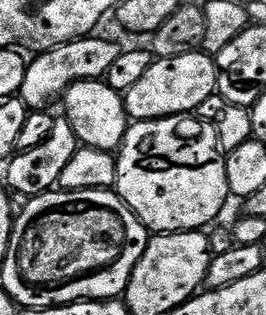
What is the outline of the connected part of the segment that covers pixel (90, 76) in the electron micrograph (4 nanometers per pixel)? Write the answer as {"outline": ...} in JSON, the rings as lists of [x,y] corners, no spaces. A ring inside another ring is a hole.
{"outline":[[[92,35],[80,40],[70,41],[61,47],[44,50],[28,64],[25,80],[18,97],[23,101],[30,112],[46,110],[54,100],[62,98],[72,85],[81,81],[95,81],[104,78],[113,62],[123,50],[122,44],[109,39]]]}

